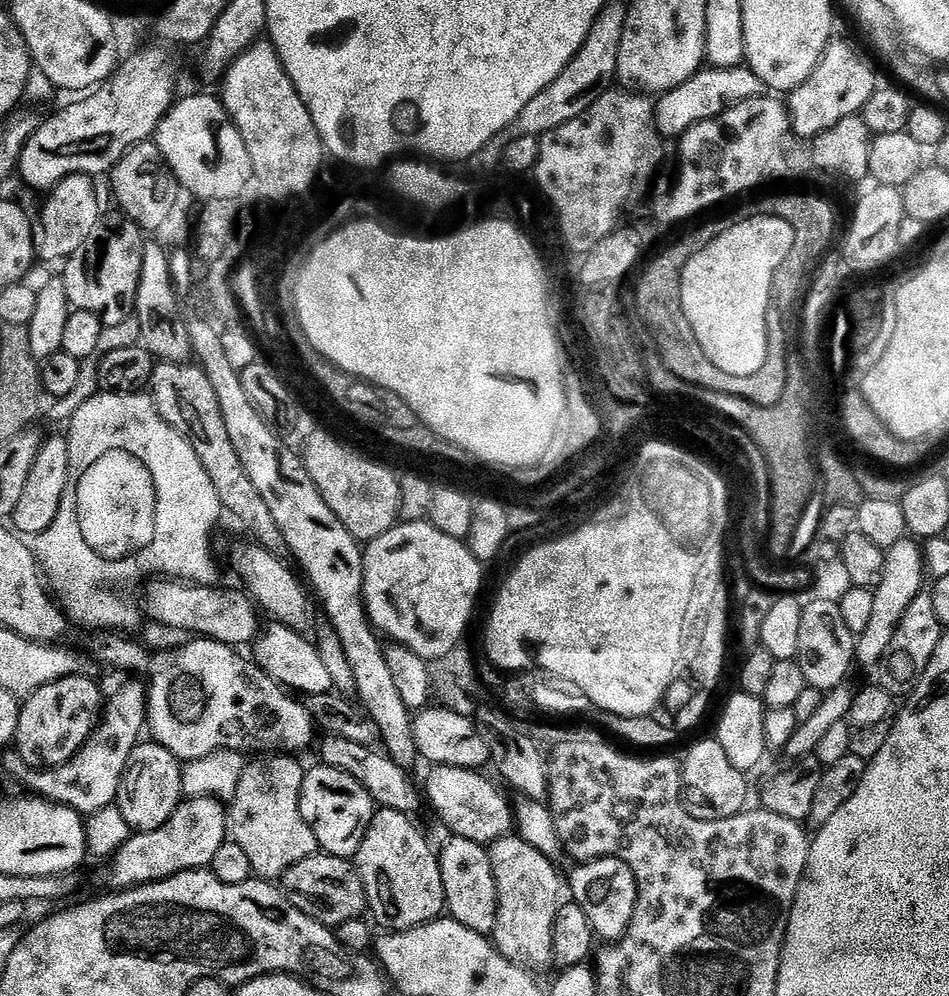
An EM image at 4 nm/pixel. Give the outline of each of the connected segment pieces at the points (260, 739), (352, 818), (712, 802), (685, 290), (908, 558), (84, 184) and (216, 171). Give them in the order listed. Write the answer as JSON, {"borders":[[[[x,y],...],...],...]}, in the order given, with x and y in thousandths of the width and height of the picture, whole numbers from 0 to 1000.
{"borders":[[[[107,633],[98,639],[97,655],[105,664],[120,671],[153,675],[157,683],[154,693],[157,738],[160,737],[163,746],[175,749],[175,753],[191,765],[212,763],[233,753],[258,757],[316,757],[319,751],[328,749],[333,731],[335,735],[334,724],[325,716],[323,706],[289,685],[262,660],[260,663],[252,659],[248,650],[231,647],[229,643],[202,641],[195,651],[162,657],[129,635]]],[[[326,770],[320,777],[316,798],[318,821],[322,821],[327,833],[331,833],[336,854],[347,859],[374,861],[398,808],[377,781],[369,781],[369,777],[355,771],[332,770]]],[[[752,741],[738,743],[719,763],[721,780],[721,808],[725,816],[737,823],[760,823],[777,819],[788,807],[789,780],[776,772],[773,765],[765,761],[765,753]]],[[[791,217],[786,221],[776,221],[769,227],[769,231],[765,231],[765,235],[761,235],[757,239],[752,239],[752,243],[748,243],[748,247],[744,247],[744,251],[740,251],[736,255],[731,255],[731,259],[727,261],[721,272],[719,281],[719,307],[721,308],[720,320],[727,323],[731,339],[736,339],[736,347],[740,347],[740,351],[744,351],[744,359],[748,359],[748,363],[752,363],[752,367],[757,367],[757,371],[761,371],[765,376],[773,376],[774,378],[789,378],[790,376],[799,376],[799,371],[803,371],[803,367],[809,362],[809,333],[808,333],[808,317],[815,308],[815,290],[818,289],[820,278],[823,276],[824,270],[840,248],[840,231],[836,222],[825,221],[823,217]]],[[[961,540],[950,544],[935,553],[935,564],[930,574],[930,582],[922,593],[921,615],[917,627],[905,639],[902,647],[902,662],[906,668],[924,670],[933,656],[936,655],[946,624],[950,622],[957,608],[975,591],[974,582],[977,581],[977,570],[974,567],[973,549]]],[[[75,177],[61,183],[58,189],[50,194],[51,202],[46,205],[46,214],[40,217],[40,225],[46,228],[46,238],[40,241],[40,257],[45,261],[71,262],[81,256],[87,249],[91,239],[99,235],[105,226],[105,197],[101,194],[102,182],[95,177]]],[[[227,95],[187,99],[164,128],[162,144],[169,149],[190,187],[200,191],[211,203],[251,199],[267,176],[259,143]]]]}

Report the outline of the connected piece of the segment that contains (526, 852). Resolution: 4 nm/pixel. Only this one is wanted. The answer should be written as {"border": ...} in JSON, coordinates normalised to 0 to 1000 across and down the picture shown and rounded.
{"border":[[[547,837],[530,839],[514,851],[521,886],[525,890],[523,953],[555,976],[570,978],[583,967],[584,932],[596,907],[596,884],[575,857],[563,853]]]}

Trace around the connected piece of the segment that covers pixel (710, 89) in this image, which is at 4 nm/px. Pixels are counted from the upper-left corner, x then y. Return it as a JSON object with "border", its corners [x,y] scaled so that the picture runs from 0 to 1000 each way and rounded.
{"border":[[[787,66],[769,69],[743,67],[723,82],[719,82],[719,86],[699,93],[690,101],[691,132],[700,139],[705,139],[704,137],[719,139],[728,129],[736,127],[736,122],[757,118],[761,114],[765,114],[765,110],[787,100],[804,96],[806,92],[805,83],[801,81],[799,74],[795,74],[792,68]]]}

